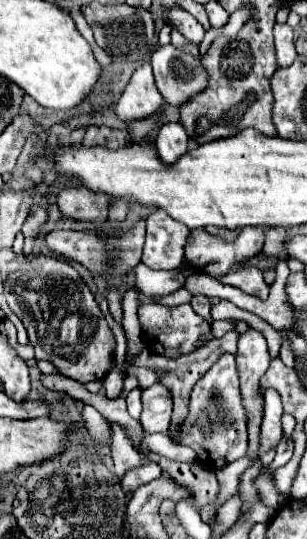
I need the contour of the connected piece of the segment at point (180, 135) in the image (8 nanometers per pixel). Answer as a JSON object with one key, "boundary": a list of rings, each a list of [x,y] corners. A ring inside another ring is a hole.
{"boundary":[[[165,123],[161,125],[155,145],[163,163],[175,163],[187,151],[187,133],[181,123]]]}

